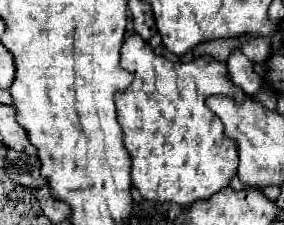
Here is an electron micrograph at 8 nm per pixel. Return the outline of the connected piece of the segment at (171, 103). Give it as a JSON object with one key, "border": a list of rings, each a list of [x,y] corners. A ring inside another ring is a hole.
{"border":[[[137,34],[125,38],[119,64],[123,64],[125,70],[135,78],[125,92],[117,94],[117,114],[123,128],[125,146],[133,160],[133,186],[139,190],[139,194],[147,200],[173,202],[181,208],[187,208],[193,202],[207,200],[221,188],[229,186],[231,178],[235,176],[235,142],[223,134],[223,122],[205,106],[205,98],[215,94],[227,94],[237,102],[243,102],[245,92],[231,84],[227,78],[227,66],[209,56],[195,58],[187,64],[173,64],[167,58],[153,54],[147,42],[143,42],[143,38]]]}

